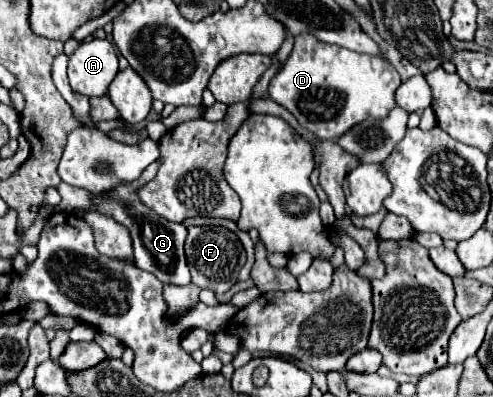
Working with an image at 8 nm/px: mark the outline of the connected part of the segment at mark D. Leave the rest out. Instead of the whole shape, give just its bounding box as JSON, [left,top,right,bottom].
[269,33,401,139]

